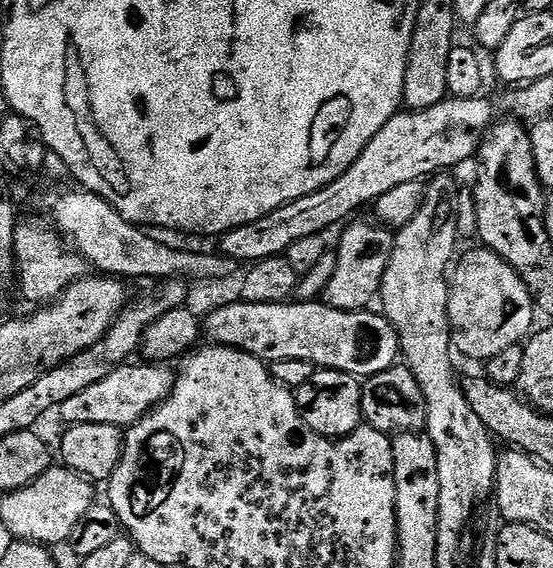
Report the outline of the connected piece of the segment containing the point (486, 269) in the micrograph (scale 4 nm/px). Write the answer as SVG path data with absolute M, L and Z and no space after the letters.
M486 248L471 250L458 259L449 278L447 315L451 321L451 345L456 355L476 358L479 364L504 348L520 345L532 333L537 307L526 284L504 258Z

